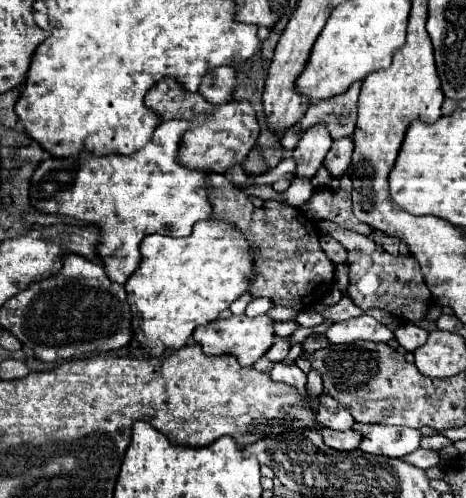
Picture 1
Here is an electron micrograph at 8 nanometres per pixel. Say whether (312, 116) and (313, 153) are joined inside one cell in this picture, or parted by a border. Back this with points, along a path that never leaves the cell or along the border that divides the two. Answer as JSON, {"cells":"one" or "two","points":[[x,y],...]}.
{"cells":"two","points":[[290,154],[296,148],[304,131],[307,131],[312,125],[319,122],[327,125],[333,140]]}

